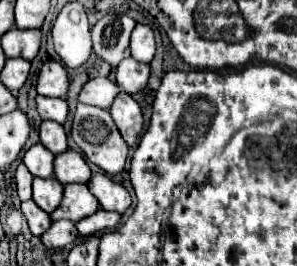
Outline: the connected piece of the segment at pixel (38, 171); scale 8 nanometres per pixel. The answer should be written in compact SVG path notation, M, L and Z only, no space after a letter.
M34 144L26 150L22 162L26 164L26 168L38 176L38 178L50 178L54 174L54 154L48 152L48 148L44 148L42 144Z

